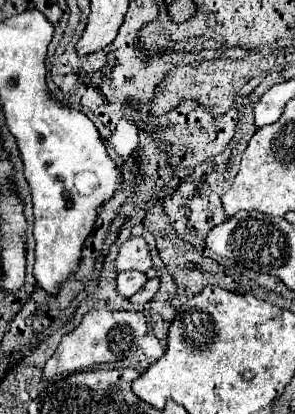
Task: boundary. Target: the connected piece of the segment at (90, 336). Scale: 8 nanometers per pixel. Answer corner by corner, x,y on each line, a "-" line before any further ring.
89,310
81,324
63,336
55,354
45,362
43,380
63,372
85,372
99,364
119,362
129,358
137,350
137,340
147,332
147,320
141,312
113,312
113,310

